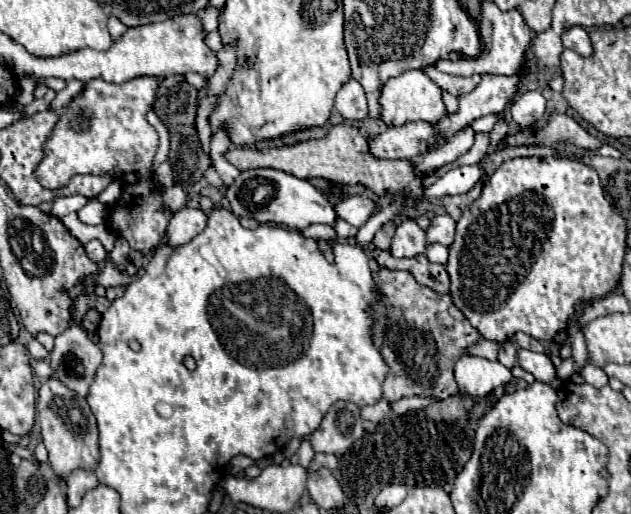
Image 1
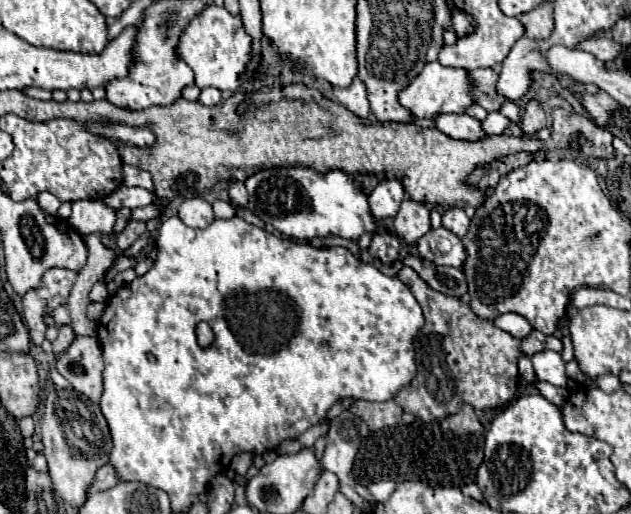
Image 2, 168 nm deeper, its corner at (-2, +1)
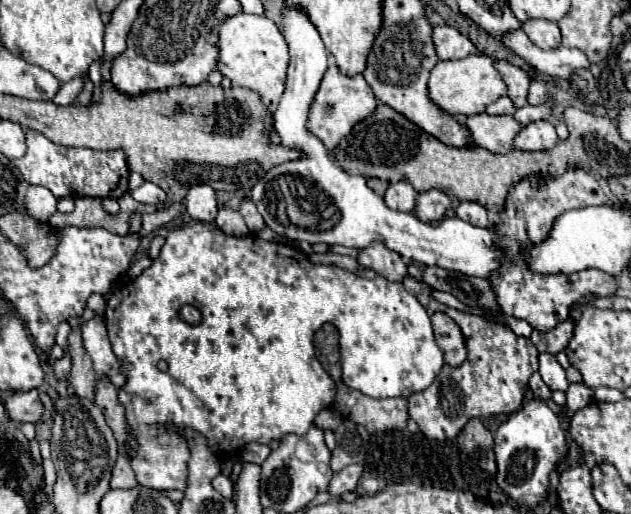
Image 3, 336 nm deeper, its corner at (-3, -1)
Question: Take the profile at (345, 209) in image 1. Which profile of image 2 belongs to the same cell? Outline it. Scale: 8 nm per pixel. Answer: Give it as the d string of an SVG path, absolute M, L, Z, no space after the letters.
M386 179L378 183L378 187L368 197L370 209L378 219L394 217L400 209L402 199L404 199L404 187L400 181L394 181L394 179Z

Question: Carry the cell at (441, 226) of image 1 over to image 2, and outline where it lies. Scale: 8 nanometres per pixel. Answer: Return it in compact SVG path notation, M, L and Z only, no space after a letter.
M452 207L452 209L448 209L448 211L442 215L442 225L444 225L446 229L450 229L452 233L456 233L458 237L464 237L466 231L468 231L468 227L470 227L470 217L466 215L464 209Z

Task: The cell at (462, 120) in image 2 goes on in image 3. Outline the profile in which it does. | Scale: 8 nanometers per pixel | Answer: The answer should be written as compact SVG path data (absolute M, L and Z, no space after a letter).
M487 113L465 117L463 127L467 129L471 141L493 153L507 153L513 149L513 139L519 133L519 123L511 115L493 117Z

